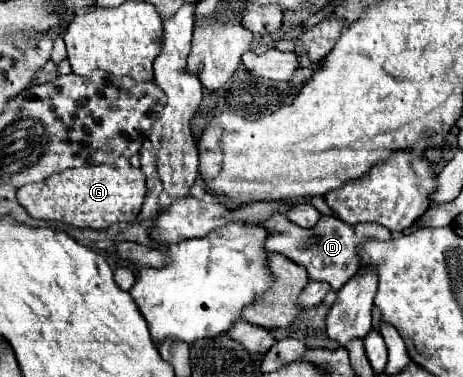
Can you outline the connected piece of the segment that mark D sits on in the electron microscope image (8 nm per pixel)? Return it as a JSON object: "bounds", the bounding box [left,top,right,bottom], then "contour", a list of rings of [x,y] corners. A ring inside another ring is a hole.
{"bounds":[262,213,390,291],"contour":[[[278,213],[272,215],[268,221],[264,221],[262,225],[272,231],[272,235],[266,239],[268,251],[282,253],[288,259],[296,261],[298,265],[304,265],[314,281],[328,281],[334,291],[338,291],[360,269],[358,249],[362,247],[362,243],[366,243],[368,239],[378,239],[378,241],[390,239],[390,231],[378,223],[348,225],[338,217],[326,217],[326,215],[312,229],[300,229],[298,225],[292,225],[286,217],[280,217]]]}

